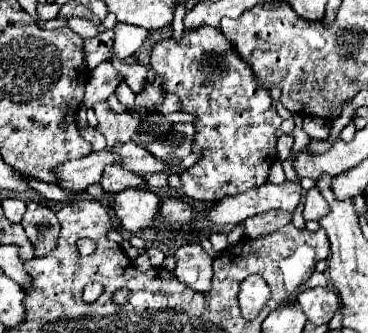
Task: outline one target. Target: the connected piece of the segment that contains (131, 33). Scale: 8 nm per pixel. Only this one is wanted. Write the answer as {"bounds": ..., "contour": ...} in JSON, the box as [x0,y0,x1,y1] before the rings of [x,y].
{"bounds":[113,24,149,60],"contour":[[[115,24],[113,32],[115,32],[113,56],[119,58],[119,60],[133,56],[149,34],[145,28],[137,28],[137,26],[131,26],[131,24]]]}

